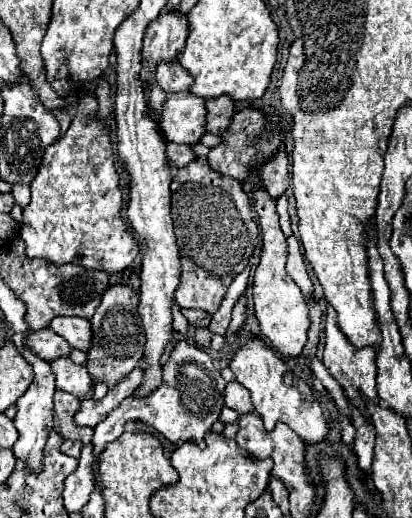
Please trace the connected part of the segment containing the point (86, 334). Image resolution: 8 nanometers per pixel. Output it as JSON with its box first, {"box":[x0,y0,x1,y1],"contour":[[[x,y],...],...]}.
{"box":[51,317,91,351],"contour":[[[57,317],[53,319],[51,329],[61,335],[69,345],[73,345],[79,351],[89,351],[91,349],[91,323],[89,319],[79,319],[79,317]]]}

